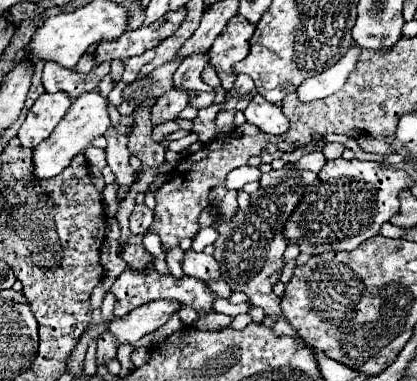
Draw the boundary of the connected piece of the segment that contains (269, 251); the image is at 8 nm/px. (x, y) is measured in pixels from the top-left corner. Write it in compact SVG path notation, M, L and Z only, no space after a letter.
M289 164L281 170L271 170L269 174L261 176L261 188L251 194L251 206L247 212L237 212L231 222L215 220L219 238L215 240L215 258L219 260L219 270L223 280L229 284L231 290L245 292L253 306L263 308L267 316L273 316L273 332L277 336L291 336L299 338L299 332L291 328L289 320L285 320L281 312L281 298L273 294L273 284L281 276L283 268L283 252L287 248L287 240L283 238L283 224L297 206L303 196L307 184L317 178L315 172L309 170L295 170Z

